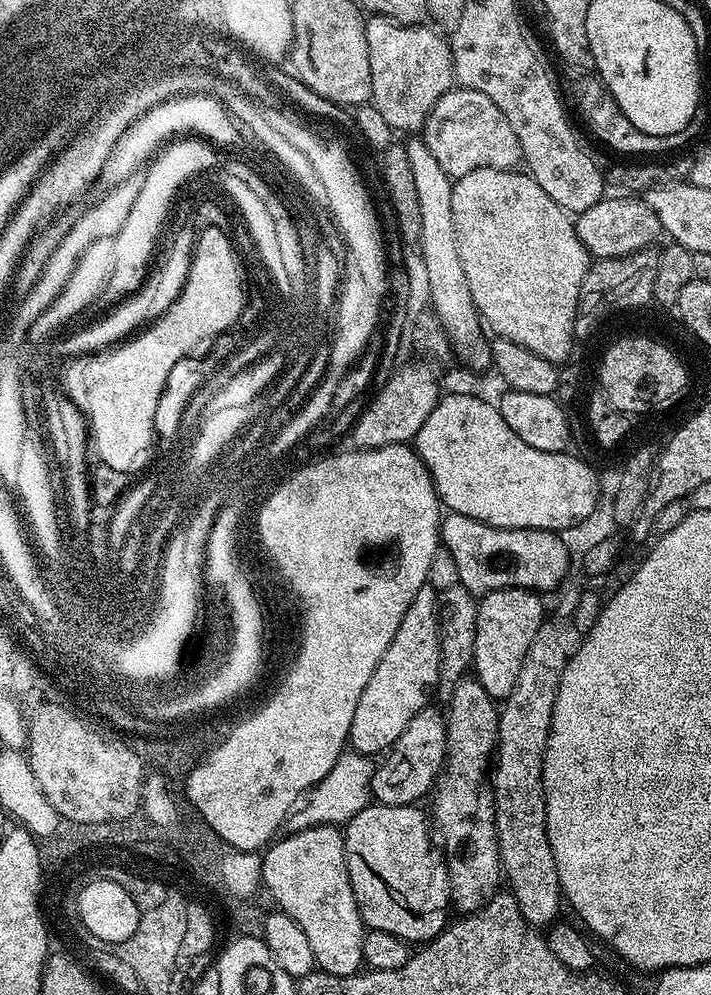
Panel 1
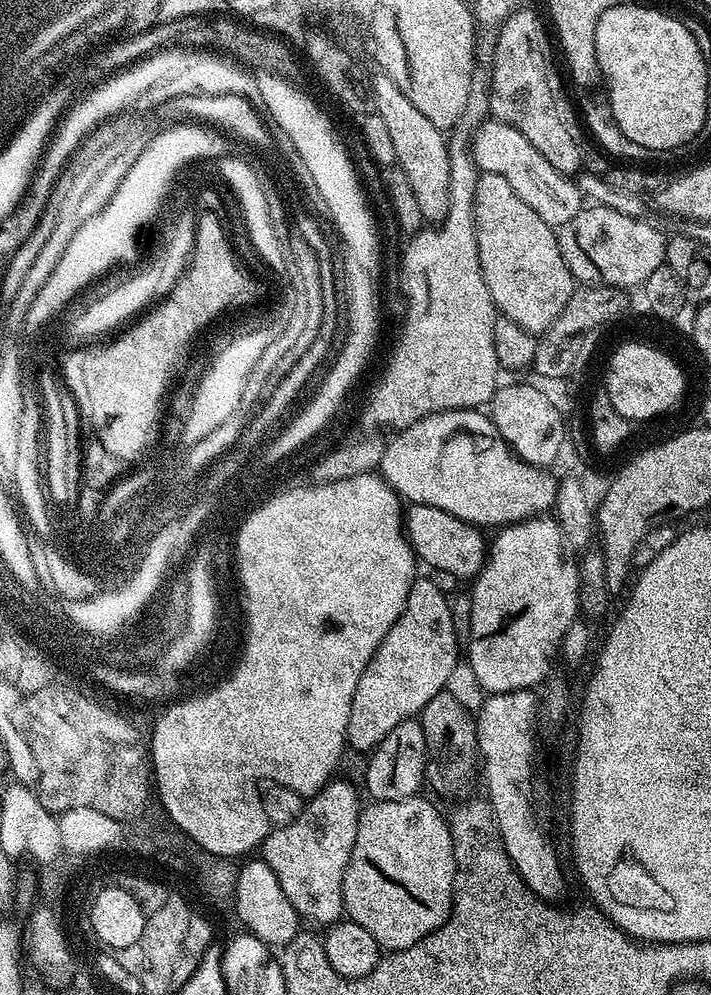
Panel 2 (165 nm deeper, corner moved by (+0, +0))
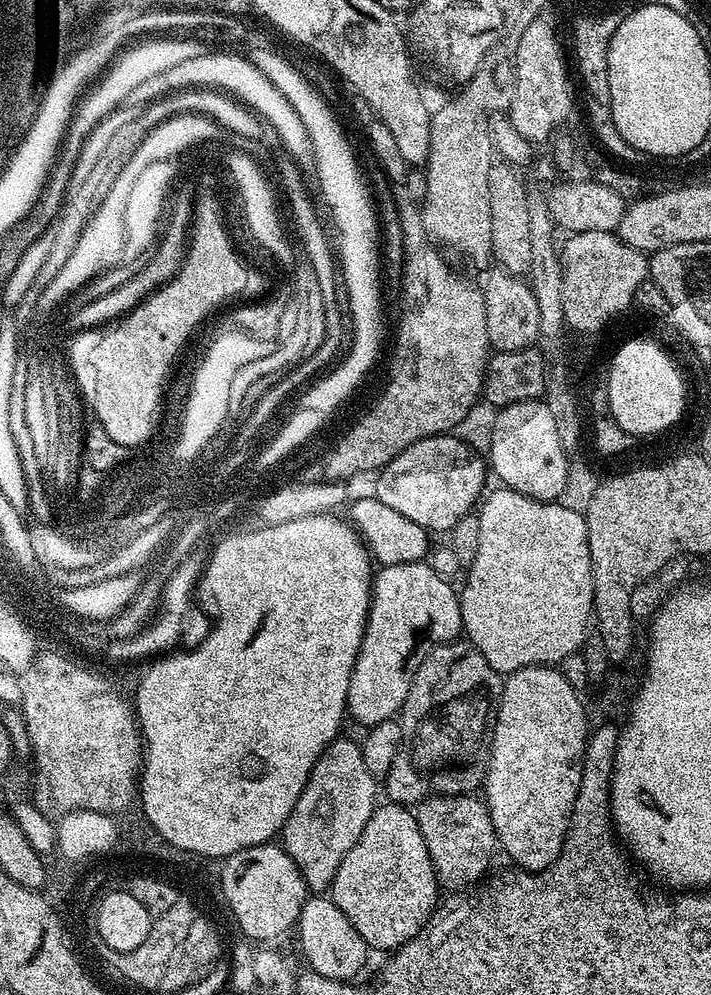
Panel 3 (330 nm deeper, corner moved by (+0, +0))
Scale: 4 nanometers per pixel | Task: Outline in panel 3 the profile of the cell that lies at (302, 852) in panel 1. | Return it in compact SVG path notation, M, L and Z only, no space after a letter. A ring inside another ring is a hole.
M337 738L332 745L318 758L294 810L288 816L282 829L282 847L288 857L293 860L300 869L304 884L316 894L324 894L329 891L334 882L334 874L338 874L338 866L342 866L342 858L350 854L350 846L358 842L366 822L370 822L370 814L378 807L376 800L377 777L366 770L364 761L364 749L359 743L352 740Z

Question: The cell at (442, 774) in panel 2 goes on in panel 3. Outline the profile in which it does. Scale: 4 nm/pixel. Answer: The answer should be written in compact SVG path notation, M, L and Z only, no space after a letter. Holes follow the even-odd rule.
M472 794L462 796L429 796L415 805L414 815L422 830L430 862L436 871L437 881L448 888L468 890L485 879L493 867L492 855L498 852L494 822L488 813L487 803Z

